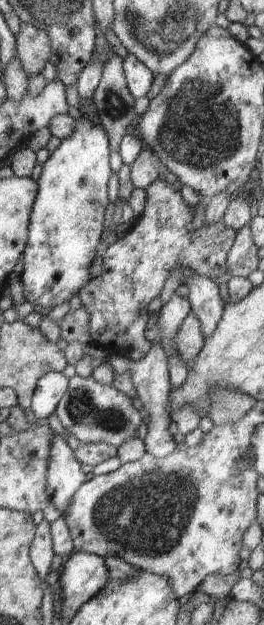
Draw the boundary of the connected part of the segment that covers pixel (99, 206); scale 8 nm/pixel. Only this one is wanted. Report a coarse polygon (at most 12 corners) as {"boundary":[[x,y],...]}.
{"boundary":[[90,118],[43,164],[25,302],[54,309],[93,280],[110,145]]}

